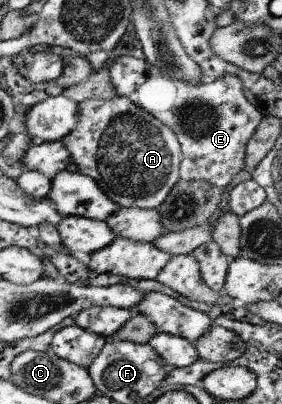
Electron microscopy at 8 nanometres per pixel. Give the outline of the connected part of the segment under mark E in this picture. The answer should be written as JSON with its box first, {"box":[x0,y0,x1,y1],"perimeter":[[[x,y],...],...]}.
{"box":[107,54,264,189],"perimeter":[[[115,54],[107,67],[117,95],[127,96],[174,131],[182,149],[181,180],[197,180],[225,189],[244,169],[246,145],[264,116],[243,93],[240,78],[224,75],[195,86],[165,76],[144,59]]]}

